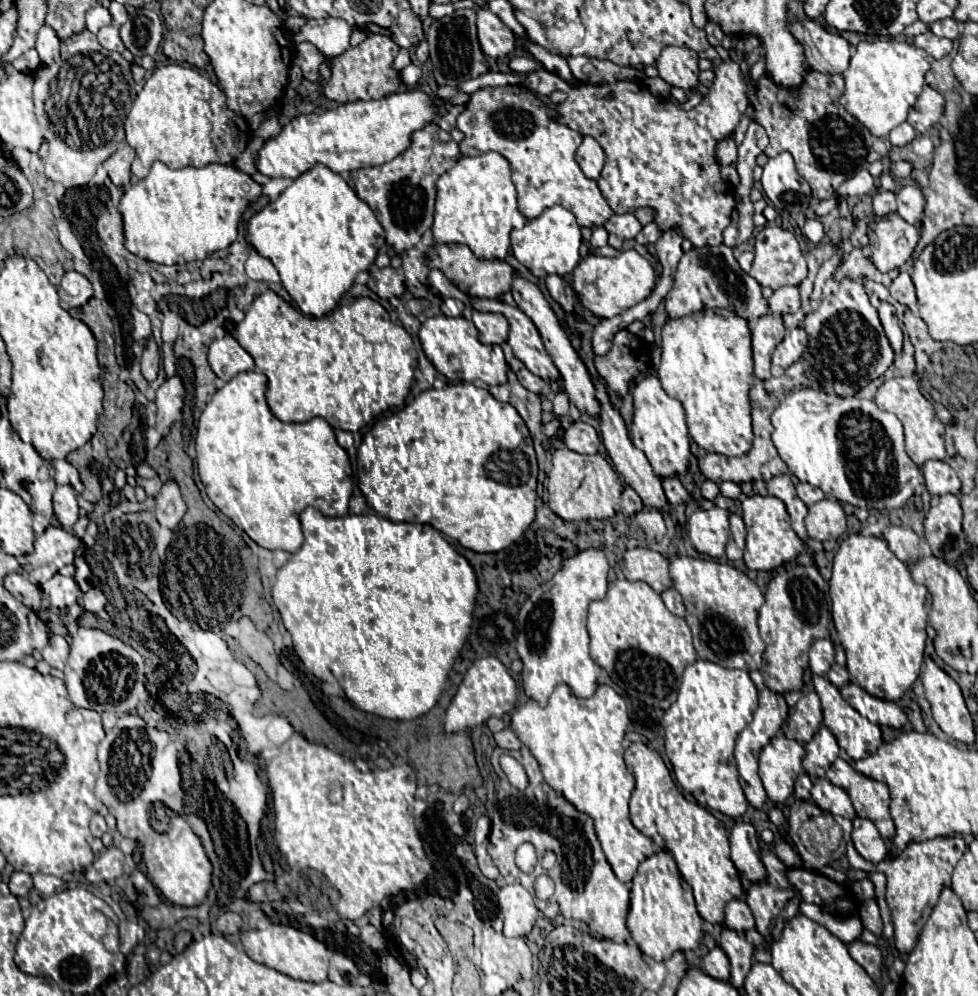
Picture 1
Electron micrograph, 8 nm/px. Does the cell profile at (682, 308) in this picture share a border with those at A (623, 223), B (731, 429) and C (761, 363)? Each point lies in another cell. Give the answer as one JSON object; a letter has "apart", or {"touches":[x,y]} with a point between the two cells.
{"A":"apart","B":{"touches":[696,312]},"C":{"touches":[758,318]}}

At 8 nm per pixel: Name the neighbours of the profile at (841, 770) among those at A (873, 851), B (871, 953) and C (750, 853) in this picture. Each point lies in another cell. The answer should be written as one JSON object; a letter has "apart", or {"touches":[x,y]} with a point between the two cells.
{"A":{"touches":[875,826]},"B":"apart","C":"apart"}

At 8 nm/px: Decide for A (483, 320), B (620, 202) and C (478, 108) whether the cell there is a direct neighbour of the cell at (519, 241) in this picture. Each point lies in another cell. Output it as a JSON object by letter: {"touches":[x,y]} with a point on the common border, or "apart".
{"A":"apart","B":"apart","C":{"touches":[562,207]}}

